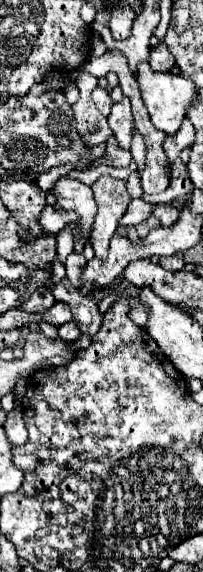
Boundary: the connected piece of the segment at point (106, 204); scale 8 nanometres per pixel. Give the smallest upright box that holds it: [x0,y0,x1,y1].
[89,176,131,260]

